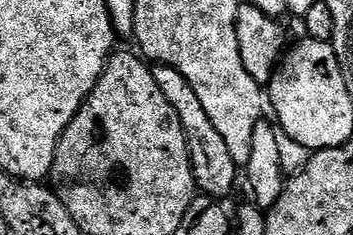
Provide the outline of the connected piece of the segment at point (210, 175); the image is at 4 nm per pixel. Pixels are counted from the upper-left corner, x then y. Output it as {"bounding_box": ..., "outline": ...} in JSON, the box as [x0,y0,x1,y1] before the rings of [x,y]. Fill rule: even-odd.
{"bounding_box":[152,64,239,199],"outline":[[[154,64],[152,71],[159,91],[163,91],[167,103],[171,103],[171,107],[175,107],[175,115],[179,115],[179,123],[183,127],[183,135],[193,168],[193,178],[198,190],[210,199],[225,199],[221,197],[227,196],[236,187],[237,173],[239,173],[235,159],[231,159],[231,151],[227,151],[227,143],[223,143],[219,131],[215,131],[211,119],[207,116],[207,111],[203,111],[203,103],[199,103],[199,95],[195,95],[191,83],[187,83],[187,79],[183,79],[183,75],[179,75],[179,71],[175,71],[175,67]]]}

